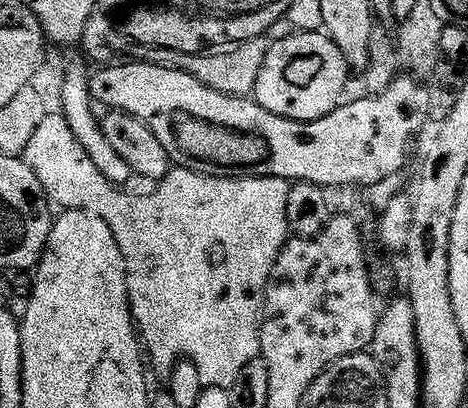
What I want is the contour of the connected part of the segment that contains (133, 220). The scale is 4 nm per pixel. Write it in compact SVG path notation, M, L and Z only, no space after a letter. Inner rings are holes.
M58 112L47 113L40 128L36 128L32 140L28 140L24 160L32 168L32 172L36 172L36 180L40 180L46 197L55 207L62 210L87 210L100 216L108 224L108 228L112 228L112 236L116 236L116 244L120 244L120 252L124 256L126 265L130 313L134 315L134 324L140 335L141 345L148 355L149 365L153 369L155 366L158 370L170 372L178 362L186 359L194 362L203 387L211 386L230 391L236 384L237 376L249 361L259 357L262 348L260 344L262 305L266 302L268 280L272 276L272 268L280 256L280 252L286 247L287 241L291 237L288 224L288 192L291 183L287 182L285 178L232 178L212 174L196 174L189 170L174 168L155 185L158 187L151 194L125 194L127 192L125 189L112 185L104 176L104 172L100 172L100 168L96 168L96 164L92 164L92 160L88 160L88 152L84 152L84 148L80 148L80 140L76 140L76 136L72 136L72 128L68 128L68 120ZM153 310L170 310L170 314L150 314Z

